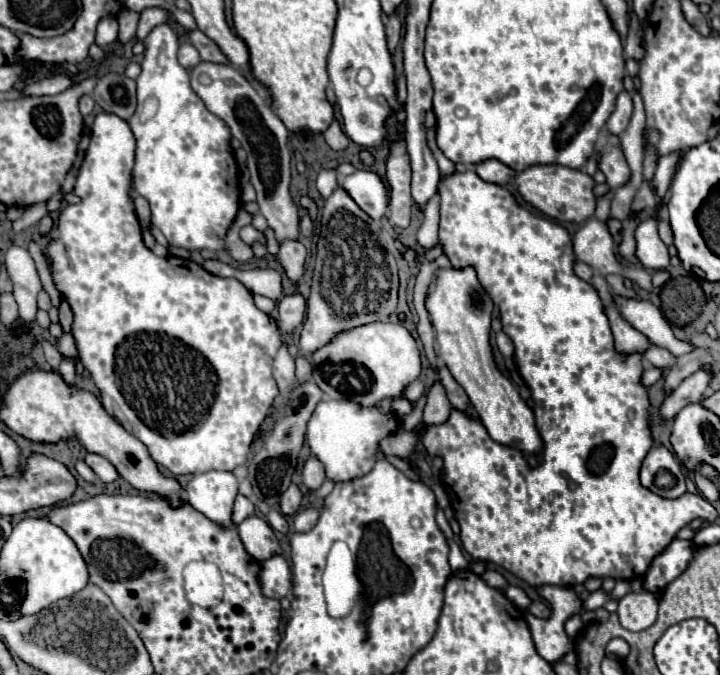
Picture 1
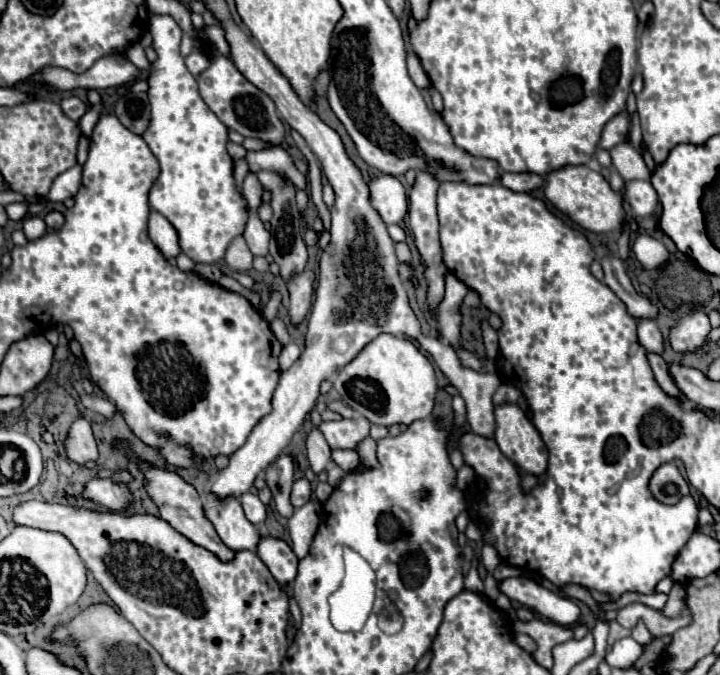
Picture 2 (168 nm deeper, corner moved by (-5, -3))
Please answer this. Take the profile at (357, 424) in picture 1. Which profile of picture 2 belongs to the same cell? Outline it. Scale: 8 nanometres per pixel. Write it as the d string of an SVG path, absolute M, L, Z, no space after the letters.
M364 417L324 421L320 431L332 449L354 449L364 437L368 437L370 423Z

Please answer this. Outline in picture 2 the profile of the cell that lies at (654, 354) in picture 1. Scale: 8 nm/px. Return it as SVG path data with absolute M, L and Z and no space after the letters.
M638 319L638 341L650 353L662 353L662 333L654 319Z

